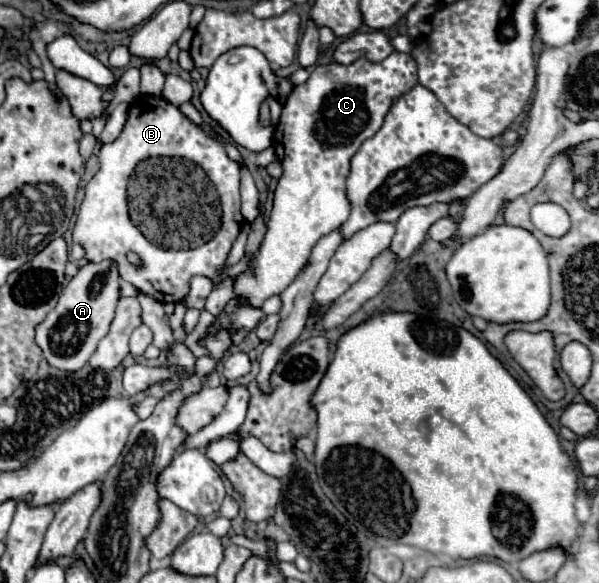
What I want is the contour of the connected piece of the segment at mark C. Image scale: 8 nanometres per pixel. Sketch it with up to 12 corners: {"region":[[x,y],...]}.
{"region":[[414,57],[318,65],[274,133],[284,175],[236,295],[284,291],[348,219],[350,159]]}

